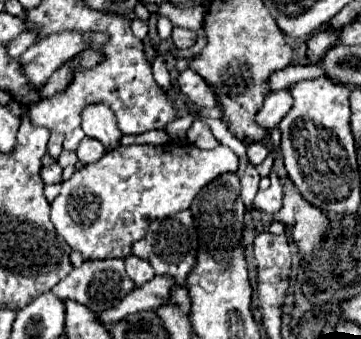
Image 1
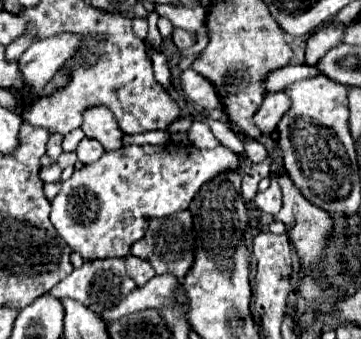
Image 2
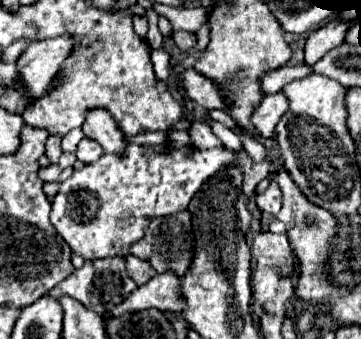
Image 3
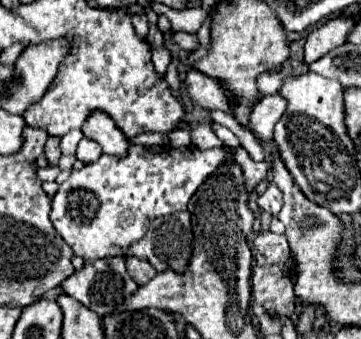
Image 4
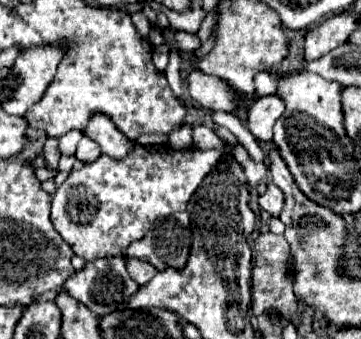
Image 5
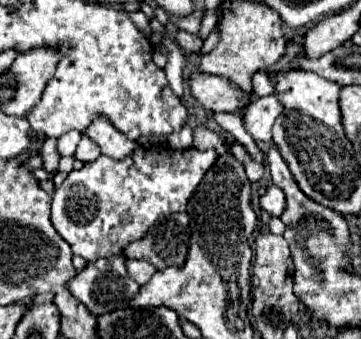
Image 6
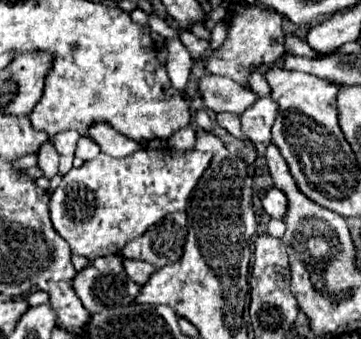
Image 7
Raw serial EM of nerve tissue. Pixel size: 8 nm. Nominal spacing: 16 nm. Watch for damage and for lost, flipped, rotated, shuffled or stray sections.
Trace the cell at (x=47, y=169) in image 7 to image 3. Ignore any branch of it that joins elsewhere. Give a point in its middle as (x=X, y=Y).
(x=53, y=149)

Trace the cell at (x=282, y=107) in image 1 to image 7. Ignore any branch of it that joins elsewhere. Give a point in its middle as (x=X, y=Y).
(x=257, y=122)

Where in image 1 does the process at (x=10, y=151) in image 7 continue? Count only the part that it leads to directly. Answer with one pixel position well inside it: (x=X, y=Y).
(x=4, y=124)

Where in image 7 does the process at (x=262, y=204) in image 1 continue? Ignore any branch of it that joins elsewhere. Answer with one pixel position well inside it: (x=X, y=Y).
(x=275, y=204)

